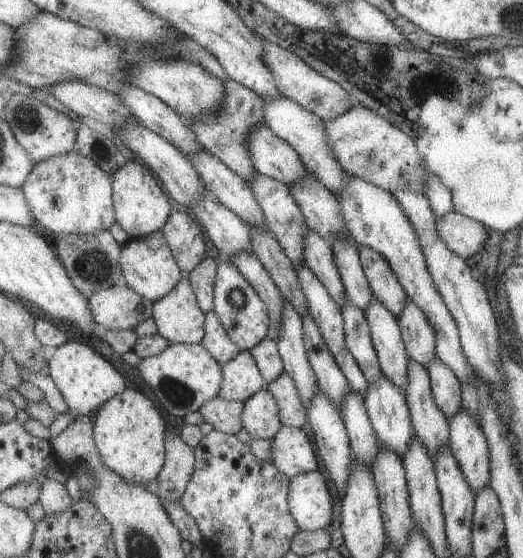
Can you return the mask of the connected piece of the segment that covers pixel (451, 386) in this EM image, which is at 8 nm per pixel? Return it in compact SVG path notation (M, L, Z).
M439 356L433 361L433 365L429 365L428 370L435 403L441 407L445 417L451 421L453 417L457 417L461 413L463 399L461 379L449 365L445 365L445 362L439 359Z

